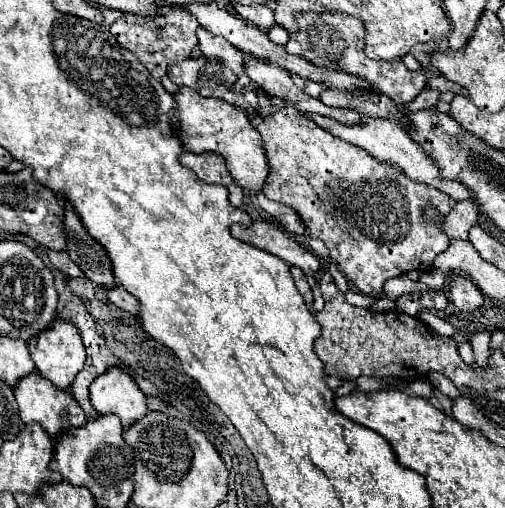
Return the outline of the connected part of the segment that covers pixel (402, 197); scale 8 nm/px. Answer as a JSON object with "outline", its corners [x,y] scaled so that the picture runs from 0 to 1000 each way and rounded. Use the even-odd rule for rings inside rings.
{"outline":[[[578,209],[535,224],[507,248],[507,256],[523,276],[523,295],[535,319],[535,350],[523,370],[527,390],[574,406],[590,421],[606,445],[606,461],[646,480],[653,508],[681,531],[705,575],[749,583],[760,551],[804,539],[808,531],[848,531],[855,528],[859,508],[887,488],[891,476],[871,453],[871,441],[844,433],[844,409],[851,406],[867,425],[883,425],[895,413],[903,398],[887,390],[887,382],[859,366],[816,358],[792,331],[752,319],[721,299],[721,291],[650,264],[650,256],[578,217]]]}

